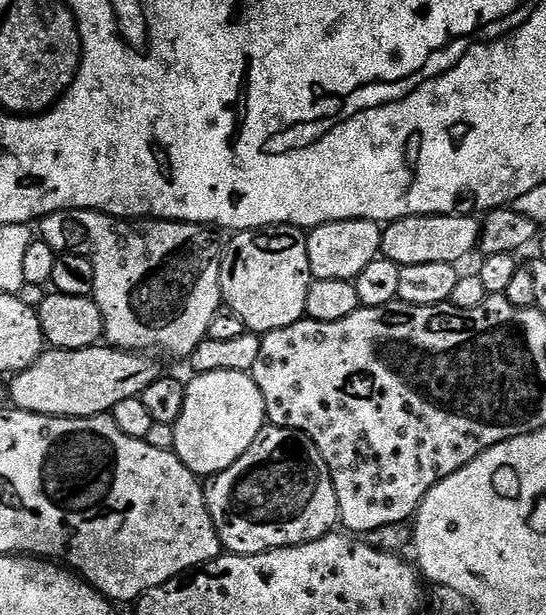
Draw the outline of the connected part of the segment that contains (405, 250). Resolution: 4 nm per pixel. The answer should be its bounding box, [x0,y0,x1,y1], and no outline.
[381,213,481,267]

